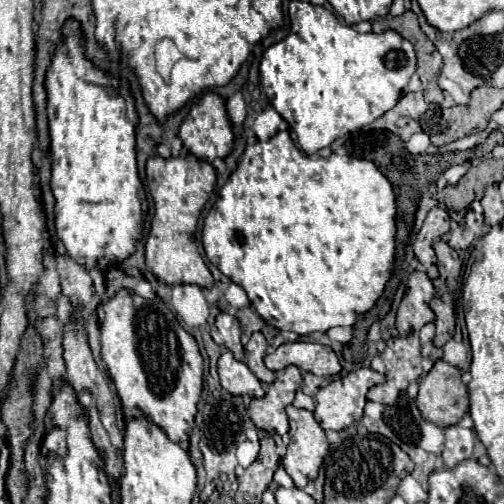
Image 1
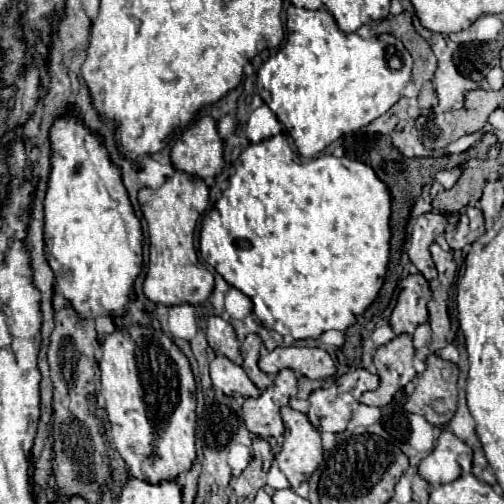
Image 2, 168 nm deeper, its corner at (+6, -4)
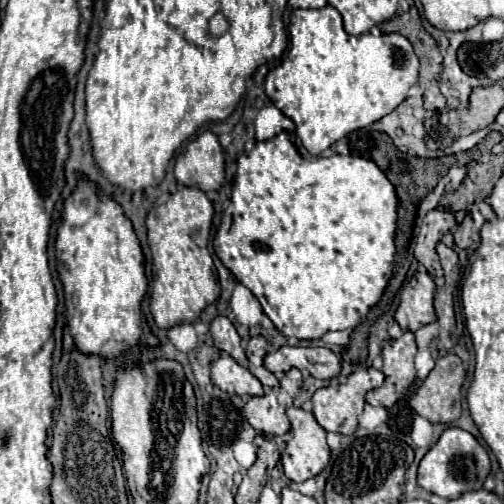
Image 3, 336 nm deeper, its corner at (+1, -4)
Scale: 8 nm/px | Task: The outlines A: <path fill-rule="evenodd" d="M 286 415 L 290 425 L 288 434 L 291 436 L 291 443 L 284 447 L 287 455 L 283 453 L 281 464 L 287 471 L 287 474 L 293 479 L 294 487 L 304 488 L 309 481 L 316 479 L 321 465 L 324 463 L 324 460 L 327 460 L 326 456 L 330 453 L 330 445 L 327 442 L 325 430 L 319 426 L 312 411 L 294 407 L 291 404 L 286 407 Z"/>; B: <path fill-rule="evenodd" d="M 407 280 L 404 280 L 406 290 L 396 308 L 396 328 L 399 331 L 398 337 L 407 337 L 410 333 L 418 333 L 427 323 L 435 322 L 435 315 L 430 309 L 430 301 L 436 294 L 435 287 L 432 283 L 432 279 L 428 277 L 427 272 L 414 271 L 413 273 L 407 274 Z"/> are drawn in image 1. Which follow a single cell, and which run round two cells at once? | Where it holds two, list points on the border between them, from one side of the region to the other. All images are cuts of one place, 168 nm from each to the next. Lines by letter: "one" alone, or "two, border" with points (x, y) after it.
A: one
B: one

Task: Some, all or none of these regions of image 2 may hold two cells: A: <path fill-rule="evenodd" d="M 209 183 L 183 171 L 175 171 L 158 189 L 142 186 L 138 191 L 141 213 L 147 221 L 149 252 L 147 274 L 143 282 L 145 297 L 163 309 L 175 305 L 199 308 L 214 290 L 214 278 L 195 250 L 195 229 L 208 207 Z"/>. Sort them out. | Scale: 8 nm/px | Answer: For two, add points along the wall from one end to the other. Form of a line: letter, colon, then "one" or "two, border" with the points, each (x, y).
A: one

